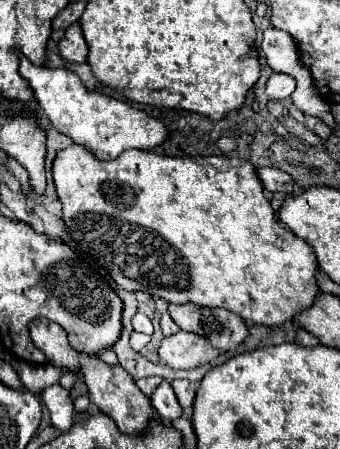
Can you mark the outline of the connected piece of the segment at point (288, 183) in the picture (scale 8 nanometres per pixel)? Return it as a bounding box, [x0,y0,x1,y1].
[259,167,295,193]

